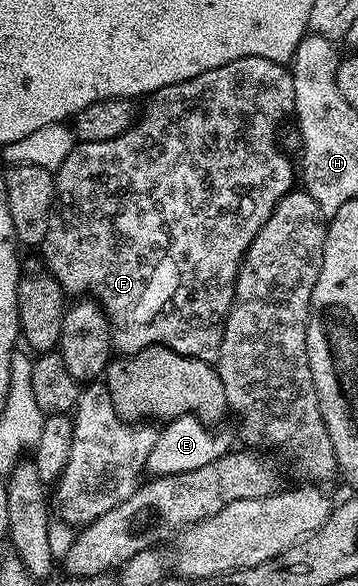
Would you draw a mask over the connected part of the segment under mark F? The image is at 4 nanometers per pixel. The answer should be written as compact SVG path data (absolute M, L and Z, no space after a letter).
M248 56L247 58L239 58L235 62L227 62L223 66L219 66L215 70L207 70L203 74L199 74L190 80L184 80L178 84L172 84L166 88L160 88L158 92L152 93L144 101L145 113L138 115L134 124L129 127L126 132L119 134L119 138L108 140L107 142L81 142L73 147L71 154L67 154L67 158L61 163L60 168L55 172L55 199L53 202L53 211L49 214L49 225L47 226L47 234L43 238L43 242L39 245L40 259L44 260L45 268L59 282L61 289L73 298L89 297L97 301L101 308L105 311L105 317L109 320L109 329L113 335L112 347L116 349L122 356L130 356L139 350L143 350L152 344L161 344L165 348L175 350L184 356L191 358L199 358L200 360L216 361L221 343L223 342L223 330L225 329L225 319L229 313L229 307L233 301L235 294L235 282L237 281L237 271L241 265L241 259L245 257L245 251L251 246L251 242L255 238L255 234L259 234L259 230L263 230L263 226L267 222L267 218L271 218L273 207L282 200L288 192L294 191L293 172L295 176L295 164L285 157L283 149L277 145L277 131L281 128L281 123L285 119L294 115L293 103L295 102L295 86L293 85L292 71L286 65L279 62L271 62L262 56Z

